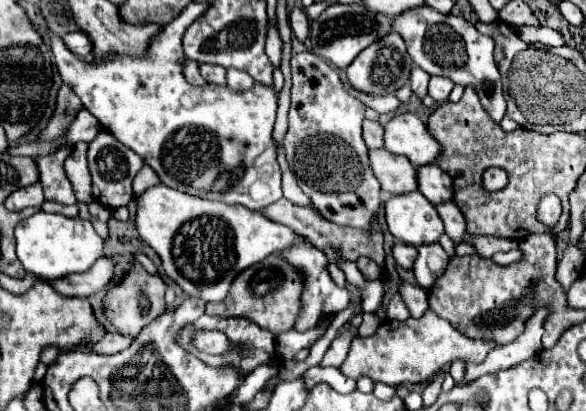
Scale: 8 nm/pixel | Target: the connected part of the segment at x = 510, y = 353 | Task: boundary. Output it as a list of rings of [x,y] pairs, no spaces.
[[[536,308],[534,314],[526,320],[522,334],[510,342],[504,344],[500,348],[494,348],[494,352],[490,352],[490,356],[482,362],[482,364],[466,364],[466,376],[462,380],[462,384],[470,384],[472,380],[478,380],[484,374],[492,374],[498,370],[508,370],[518,366],[520,362],[534,358],[542,352],[542,332],[544,332],[544,318],[548,316],[546,308]]]

